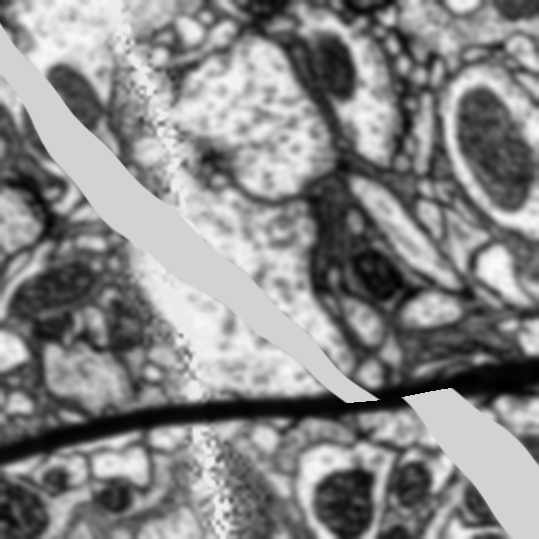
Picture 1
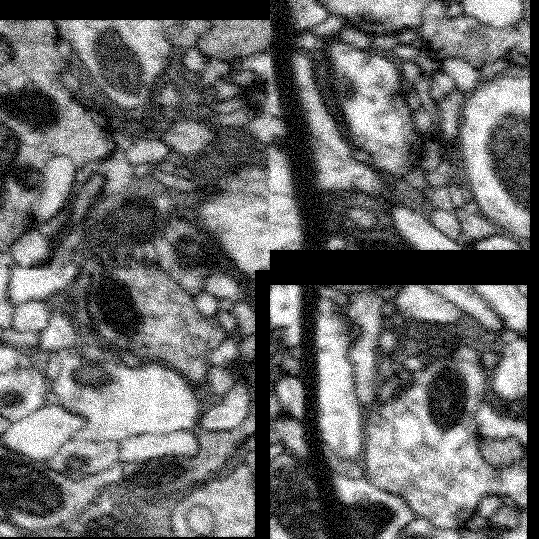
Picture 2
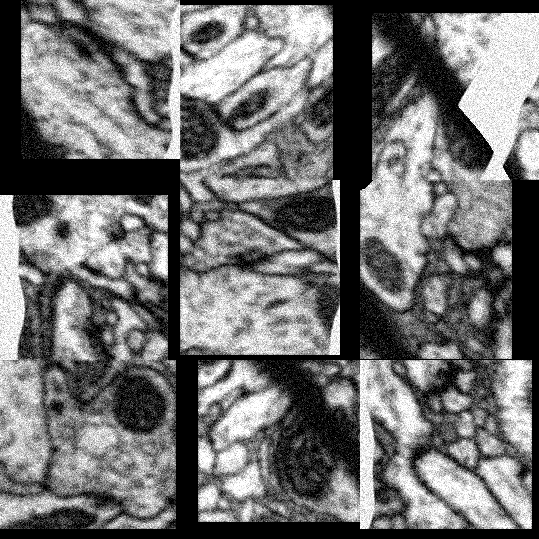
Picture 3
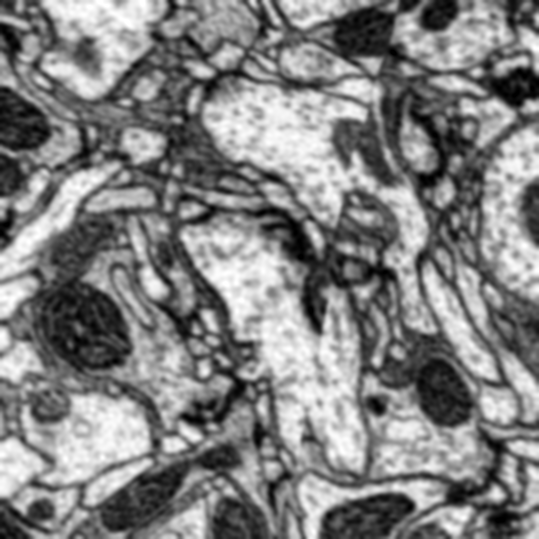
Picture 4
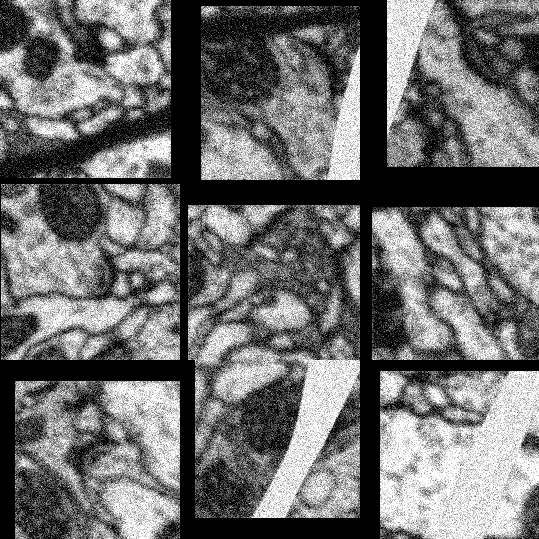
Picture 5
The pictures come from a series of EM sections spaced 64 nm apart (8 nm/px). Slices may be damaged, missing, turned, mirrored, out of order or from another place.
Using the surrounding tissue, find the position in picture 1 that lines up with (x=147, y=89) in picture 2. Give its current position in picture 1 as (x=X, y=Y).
(x=98, y=112)

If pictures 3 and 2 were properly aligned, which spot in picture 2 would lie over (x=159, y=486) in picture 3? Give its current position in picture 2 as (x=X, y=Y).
(x=454, y=498)

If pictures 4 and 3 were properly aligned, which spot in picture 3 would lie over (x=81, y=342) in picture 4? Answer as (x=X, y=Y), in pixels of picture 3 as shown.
(x=294, y=475)

